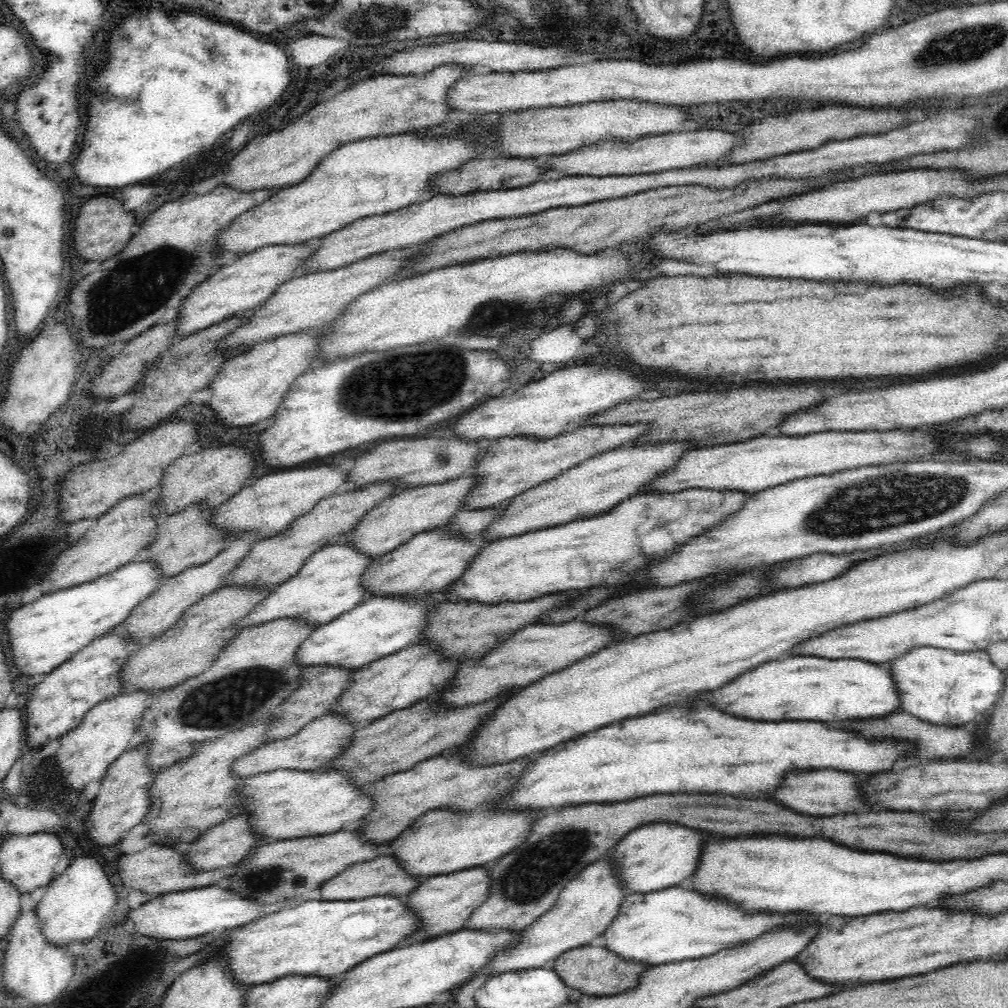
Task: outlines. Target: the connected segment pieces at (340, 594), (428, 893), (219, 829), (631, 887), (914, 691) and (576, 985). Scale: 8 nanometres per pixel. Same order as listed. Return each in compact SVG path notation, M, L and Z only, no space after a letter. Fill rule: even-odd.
M348 541L332 542L314 552L296 576L274 588L267 600L236 625L246 628L282 617L300 617L316 626L326 624L343 613L351 612L370 596L371 592L363 581L368 568L378 557L366 555Z
M466 868L462 872L452 872L446 876L434 875L423 878L418 888L406 896L408 905L416 909L424 925L418 935L414 934L411 940L428 939L468 927L470 914L490 898L490 890L492 890L490 868Z
M242 813L212 828L208 828L202 836L198 837L198 840L195 840L191 850L186 852L186 857L192 867L202 870L224 868L224 866L228 866L228 864L238 866L238 864L242 863L245 859L248 859L250 852L252 852L254 848L258 848L258 846L264 842L264 835L260 835L256 829L252 828L250 815Z
M656 821L628 832L610 853L629 892L652 892L666 886L676 886L688 876L693 876L700 864L704 846L713 835L670 821Z
M922 646L908 650L892 662L892 674L900 690L902 710L938 726L964 726L986 720L1004 690L1006 673L984 650L954 652Z
M588 945L564 951L556 959L554 971L570 989L578 989L588 996L616 996L638 988L642 974L652 967L652 964L623 959L608 947Z

